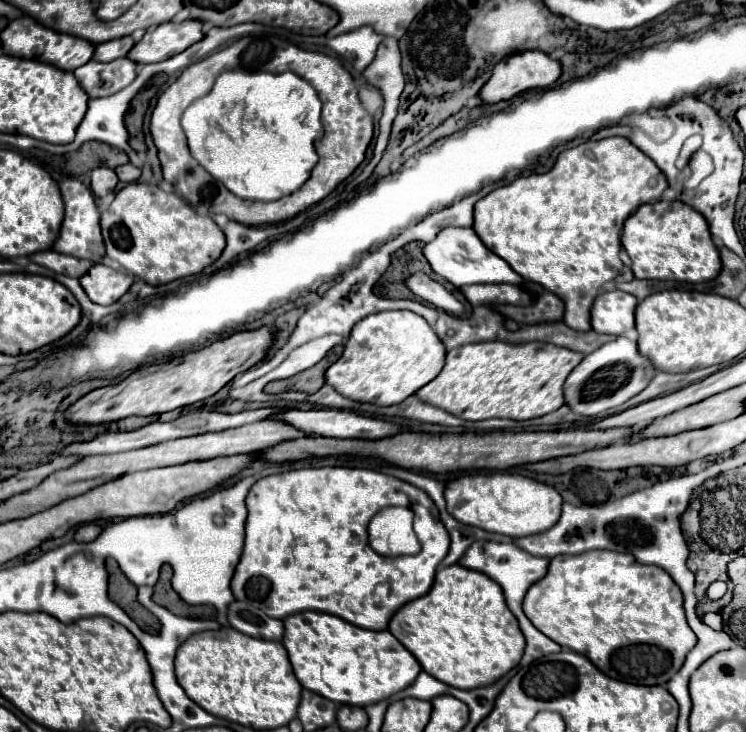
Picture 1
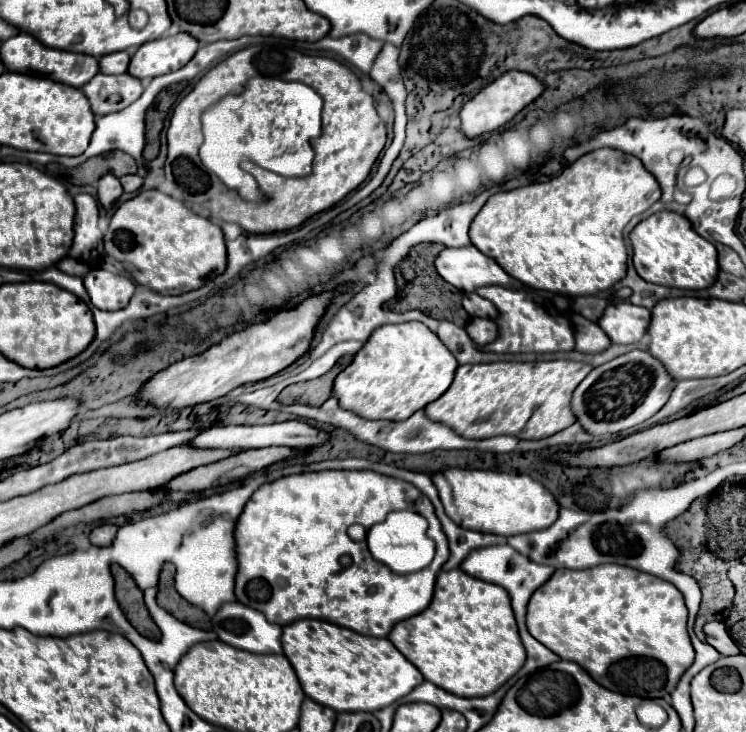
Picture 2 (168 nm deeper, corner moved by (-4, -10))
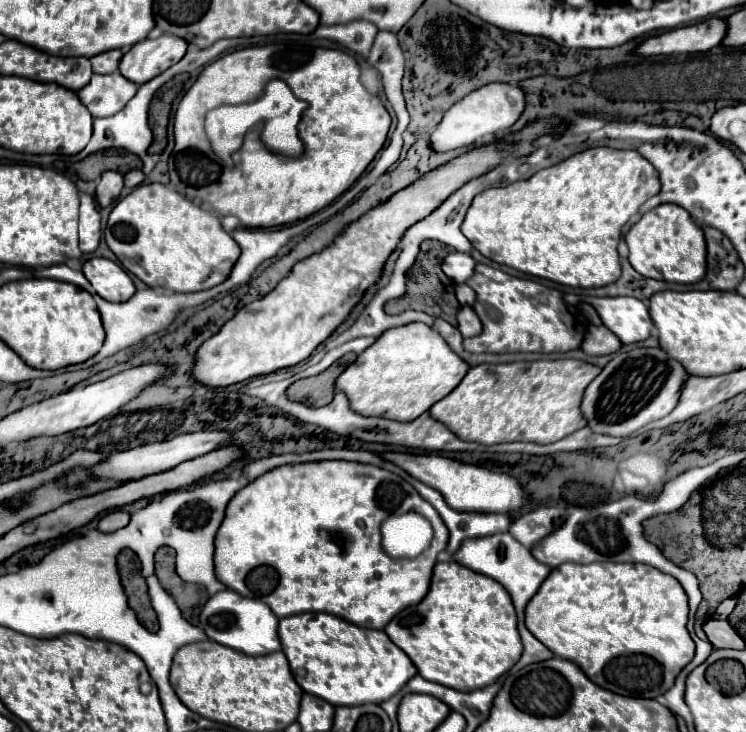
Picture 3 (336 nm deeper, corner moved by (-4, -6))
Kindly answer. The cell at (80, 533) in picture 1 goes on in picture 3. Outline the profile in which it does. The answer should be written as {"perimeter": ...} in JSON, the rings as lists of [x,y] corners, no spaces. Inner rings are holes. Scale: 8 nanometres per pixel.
{"perimeter":[[[111,511],[111,513],[107,513],[105,517],[99,519],[97,529],[101,533],[113,533],[113,531],[125,527],[127,523],[129,523],[129,513],[125,513],[125,511]]]}

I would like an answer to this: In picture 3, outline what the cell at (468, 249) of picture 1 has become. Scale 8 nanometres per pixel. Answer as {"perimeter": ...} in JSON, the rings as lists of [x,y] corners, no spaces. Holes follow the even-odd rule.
{"perimeter":[[[449,253],[443,261],[443,273],[455,283],[465,283],[477,267],[477,261],[469,253]]]}

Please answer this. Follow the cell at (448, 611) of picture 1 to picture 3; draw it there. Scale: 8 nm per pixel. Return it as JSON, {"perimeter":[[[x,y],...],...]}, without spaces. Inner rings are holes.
{"perimeter":[[[455,561],[435,565],[427,597],[419,605],[395,615],[385,627],[385,633],[407,653],[423,679],[461,691],[491,685],[523,653],[517,615],[505,587]]]}

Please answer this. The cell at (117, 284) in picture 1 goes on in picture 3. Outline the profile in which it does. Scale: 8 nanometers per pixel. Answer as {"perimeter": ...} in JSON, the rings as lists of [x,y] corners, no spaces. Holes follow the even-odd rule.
{"perimeter":[[[91,257],[83,263],[83,275],[93,285],[95,293],[107,301],[121,303],[133,297],[135,285],[131,277],[113,261]]]}

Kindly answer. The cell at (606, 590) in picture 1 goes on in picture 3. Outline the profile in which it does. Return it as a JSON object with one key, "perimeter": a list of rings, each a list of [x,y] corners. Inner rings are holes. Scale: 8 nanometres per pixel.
{"perimeter":[[[565,563],[555,567],[531,597],[525,609],[527,629],[555,655],[577,663],[587,677],[603,689],[625,697],[657,699],[665,695],[677,673],[693,659],[695,643],[687,631],[687,595],[681,583],[649,565],[627,563]]]}

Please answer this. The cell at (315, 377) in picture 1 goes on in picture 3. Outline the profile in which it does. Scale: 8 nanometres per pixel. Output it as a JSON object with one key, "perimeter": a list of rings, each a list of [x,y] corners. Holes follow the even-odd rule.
{"perimeter":[[[347,353],[337,363],[333,363],[329,369],[325,369],[323,373],[309,377],[309,379],[295,381],[287,389],[287,397],[291,401],[299,401],[299,403],[305,403],[309,407],[327,405],[335,395],[335,379],[345,371],[347,365],[351,365],[355,361],[355,357],[357,357],[355,353]]]}

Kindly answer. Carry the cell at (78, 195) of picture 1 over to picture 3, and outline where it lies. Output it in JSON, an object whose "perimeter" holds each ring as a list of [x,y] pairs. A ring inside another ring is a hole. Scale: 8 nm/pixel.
{"perimeter":[[[81,193],[79,207],[79,249],[83,253],[93,253],[101,241],[101,215],[97,213],[95,199]]]}

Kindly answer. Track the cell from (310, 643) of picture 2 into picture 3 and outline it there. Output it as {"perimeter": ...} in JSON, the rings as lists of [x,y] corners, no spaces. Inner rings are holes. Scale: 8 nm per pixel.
{"perimeter":[[[301,613],[281,619],[279,639],[303,691],[325,701],[341,701],[337,705],[387,701],[417,675],[409,657],[383,631],[363,629],[329,613]]]}

